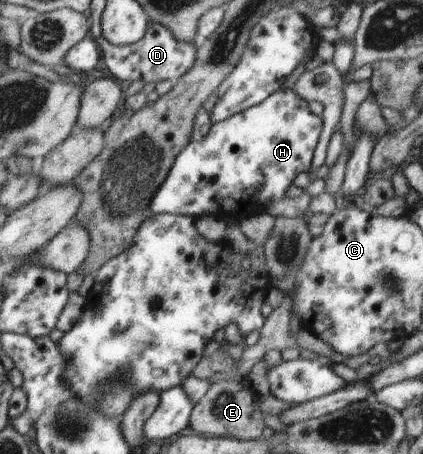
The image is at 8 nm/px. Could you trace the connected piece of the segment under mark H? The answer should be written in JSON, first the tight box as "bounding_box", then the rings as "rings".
{"bounding_box":[148,89,323,220],"rings":[[[278,89],[271,93],[264,101],[261,101],[258,105],[246,109],[243,113],[237,113],[228,119],[223,119],[220,123],[214,123],[211,125],[210,131],[205,137],[196,136],[194,141],[190,142],[174,159],[172,167],[170,167],[164,181],[162,181],[159,189],[156,189],[148,209],[150,209],[150,215],[166,214],[166,213],[180,213],[182,215],[192,216],[194,219],[202,217],[202,215],[213,215],[216,218],[226,219],[239,219],[242,220],[258,211],[265,209],[265,203],[268,198],[282,196],[288,191],[288,187],[292,185],[294,178],[300,173],[309,174],[309,169],[312,167],[312,158],[314,155],[314,149],[318,140],[320,139],[320,131],[322,131],[323,116],[317,116],[312,114],[308,109],[308,102],[304,101],[302,97],[298,97],[294,93],[294,89]]]}

